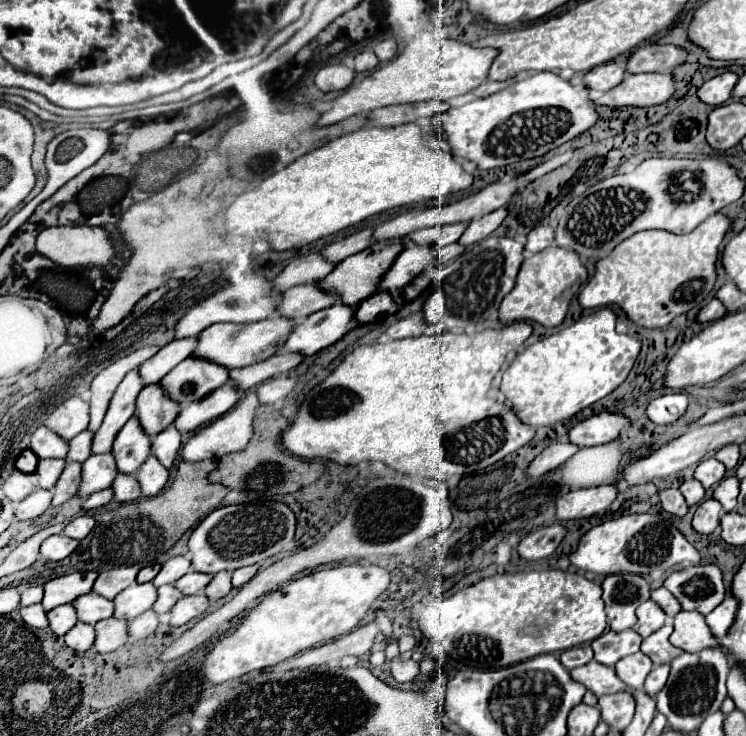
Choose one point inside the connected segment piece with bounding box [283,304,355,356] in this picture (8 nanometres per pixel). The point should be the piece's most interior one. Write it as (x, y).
(325, 327)

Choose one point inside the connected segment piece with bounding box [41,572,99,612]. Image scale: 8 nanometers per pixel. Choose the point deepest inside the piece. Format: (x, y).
(66, 589)

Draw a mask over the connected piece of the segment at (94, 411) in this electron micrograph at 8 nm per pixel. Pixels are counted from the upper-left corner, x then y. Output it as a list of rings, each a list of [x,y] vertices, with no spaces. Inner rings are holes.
[[[145,346],[141,350],[135,350],[133,354],[117,360],[115,364],[111,364],[109,368],[105,368],[103,372],[99,372],[95,376],[95,380],[91,382],[91,422],[89,422],[91,432],[97,432],[97,428],[101,426],[103,416],[109,408],[109,402],[111,402],[119,382],[125,378],[125,374],[129,370],[141,366],[145,360],[149,360],[157,352],[159,352],[159,346]]]

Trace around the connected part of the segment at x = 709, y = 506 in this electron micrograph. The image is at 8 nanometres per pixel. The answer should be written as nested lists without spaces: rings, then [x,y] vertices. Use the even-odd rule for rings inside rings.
[[[705,498],[701,504],[697,504],[697,510],[693,514],[693,528],[699,534],[711,534],[719,526],[719,514],[721,504],[715,498]]]

